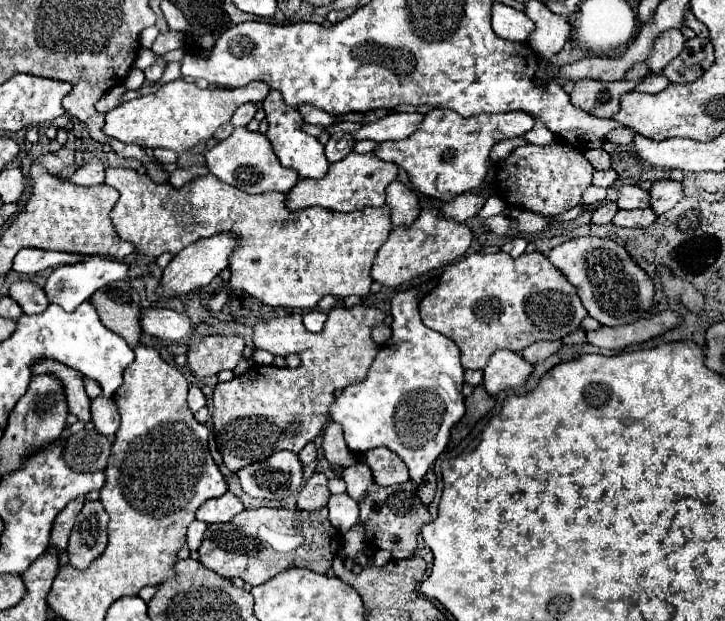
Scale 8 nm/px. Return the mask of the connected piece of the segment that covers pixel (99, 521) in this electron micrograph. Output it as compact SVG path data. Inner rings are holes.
M99 500L85 502L79 512L69 538L69 564L75 568L87 568L107 546L107 522L109 514Z

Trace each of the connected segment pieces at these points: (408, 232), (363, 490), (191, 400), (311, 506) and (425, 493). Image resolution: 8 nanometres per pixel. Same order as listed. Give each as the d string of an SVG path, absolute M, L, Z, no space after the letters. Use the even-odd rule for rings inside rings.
M425 202L421 204L421 214L413 226L391 230L387 242L379 248L373 260L371 276L383 286L399 286L419 274L425 274L429 270L437 270L447 266L449 262L455 262L467 252L467 248L471 246L471 240L473 240L473 234L465 224L447 220L433 202Z
M357 462L357 464L349 466L349 468L345 468L341 476L347 482L347 494L355 502L361 502L361 498L365 498L365 494L367 494L367 488L373 484L371 470L363 462Z
M191 386L191 388L189 388L187 404L189 404L189 410L191 410L193 414L205 406L205 396L203 396L203 392L201 392L197 386Z
M315 472L305 482L303 490L299 492L299 496L297 496L297 508L299 510L319 510L319 508L323 508L327 504L329 496L331 494L327 490L327 478L325 478L325 474L317 474Z
M429 470L429 474L425 476L425 482L421 482L421 486L417 488L417 494L419 494L419 498L421 498L421 502L423 502L425 506L431 504L433 496L435 496L435 486L437 486L435 474L433 474L433 470Z

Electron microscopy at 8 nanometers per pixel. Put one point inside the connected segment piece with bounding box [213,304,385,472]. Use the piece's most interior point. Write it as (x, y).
(268, 409)

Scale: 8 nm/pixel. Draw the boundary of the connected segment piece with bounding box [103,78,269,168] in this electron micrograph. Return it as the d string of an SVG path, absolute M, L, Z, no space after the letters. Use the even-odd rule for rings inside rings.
M183 78L163 84L151 94L143 94L135 100L119 104L111 112L105 114L103 132L109 138L117 138L125 144L139 144L143 148L167 148L179 152L177 168L203 166L205 156L193 154L193 148L199 142L207 142L213 138L215 130L229 122L235 108L245 102L263 102L269 94L269 86L265 82L253 82L243 88L197 88L195 84L185 82Z

